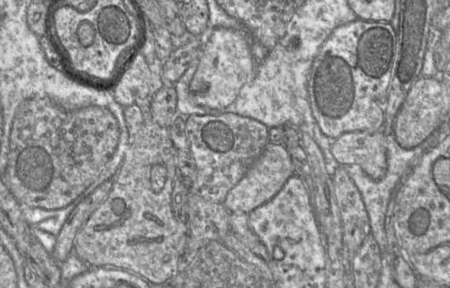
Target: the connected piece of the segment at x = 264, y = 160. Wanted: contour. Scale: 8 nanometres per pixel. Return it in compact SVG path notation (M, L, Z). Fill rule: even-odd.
M270 142L245 176L228 192L223 203L230 213L249 214L257 207L273 199L293 175L295 175L295 170L288 148Z

